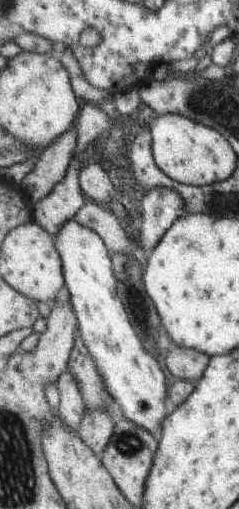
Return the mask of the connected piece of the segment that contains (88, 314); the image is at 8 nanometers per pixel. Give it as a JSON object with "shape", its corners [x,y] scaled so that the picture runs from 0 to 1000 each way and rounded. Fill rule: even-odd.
{"shape":[[[322,434],[272,438],[264,452],[230,466],[234,485],[268,513],[268,544],[276,564],[301,591],[301,603],[326,625],[326,642],[343,670],[372,690],[410,733],[439,752],[448,770],[469,778],[477,792],[498,798],[519,823],[565,831],[577,839],[598,839],[615,849],[649,851],[665,847],[682,827],[699,821],[699,745],[690,733],[665,717],[665,709],[607,690],[556,635],[540,631],[531,607],[515,591],[490,580],[498,550],[473,540],[477,523],[439,473],[414,458],[377,448],[347,446]]]}

